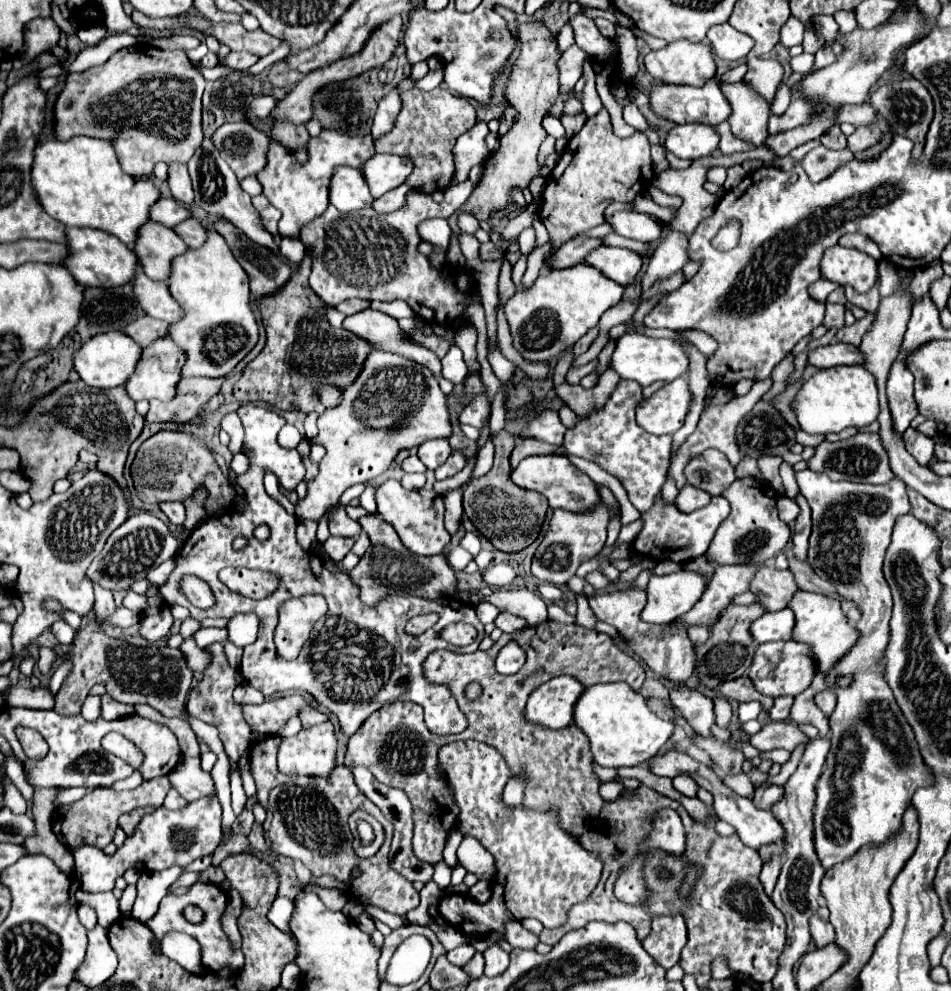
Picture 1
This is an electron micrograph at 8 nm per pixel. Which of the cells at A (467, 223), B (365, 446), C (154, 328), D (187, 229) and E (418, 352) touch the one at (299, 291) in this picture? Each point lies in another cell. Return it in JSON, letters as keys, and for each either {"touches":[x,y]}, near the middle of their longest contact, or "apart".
{"A":"apart","B":{"touches":[359,370]},"C":"apart","D":"apart","E":{"touches":[358,336]}}

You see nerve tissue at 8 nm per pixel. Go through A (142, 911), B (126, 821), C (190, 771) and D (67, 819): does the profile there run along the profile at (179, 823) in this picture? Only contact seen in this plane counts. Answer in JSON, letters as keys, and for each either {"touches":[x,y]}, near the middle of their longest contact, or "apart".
{"A":{"touches":[164,869]},"B":{"touches":[139,822]},"C":{"touches":[202,797]},"D":{"touches":[87,844]}}

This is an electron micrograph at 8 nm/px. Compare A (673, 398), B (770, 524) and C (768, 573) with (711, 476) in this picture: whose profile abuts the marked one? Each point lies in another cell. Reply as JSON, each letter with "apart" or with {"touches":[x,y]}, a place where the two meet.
{"A":"apart","B":{"touches":[728,485]},"C":"apart"}

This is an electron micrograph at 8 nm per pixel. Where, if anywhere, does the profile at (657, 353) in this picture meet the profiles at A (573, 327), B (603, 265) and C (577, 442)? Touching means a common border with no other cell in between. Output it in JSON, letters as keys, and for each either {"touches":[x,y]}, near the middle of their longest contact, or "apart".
{"A":"apart","B":"apart","C":{"touches":[634,380]}}

